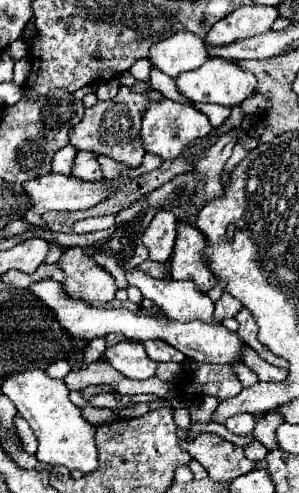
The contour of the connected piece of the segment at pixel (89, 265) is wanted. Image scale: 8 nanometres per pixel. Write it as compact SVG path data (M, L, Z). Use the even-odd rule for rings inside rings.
M65 248L61 258L55 262L65 274L63 292L69 298L83 300L89 306L109 304L115 298L115 282L111 274L105 274L91 258L85 258L81 248Z

